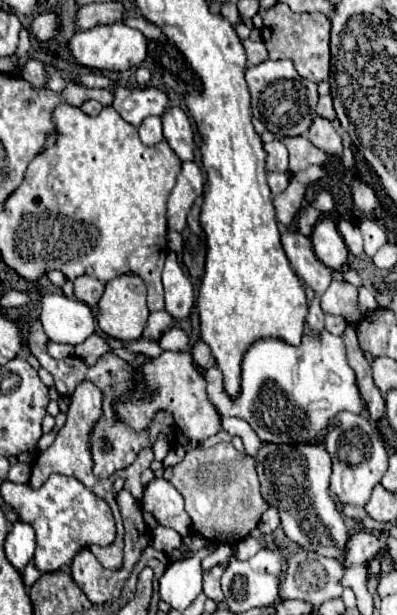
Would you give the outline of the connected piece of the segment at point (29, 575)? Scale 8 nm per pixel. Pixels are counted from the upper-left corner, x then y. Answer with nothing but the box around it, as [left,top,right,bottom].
[21,562,41,590]

